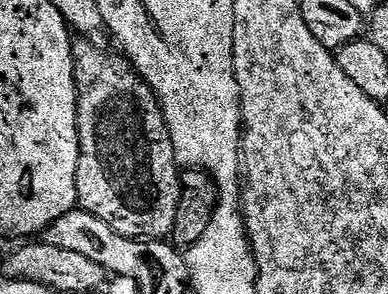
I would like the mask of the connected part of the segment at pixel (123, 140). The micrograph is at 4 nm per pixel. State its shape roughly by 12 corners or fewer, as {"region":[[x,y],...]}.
{"region":[[76,40],[78,204],[175,232],[183,179],[159,98]]}

